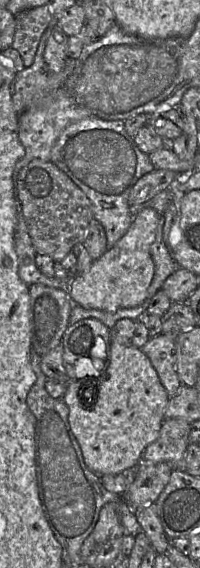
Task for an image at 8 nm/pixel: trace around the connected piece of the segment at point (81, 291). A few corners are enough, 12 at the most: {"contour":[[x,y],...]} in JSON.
{"contour":[[159,218],[126,234],[73,275],[72,304],[114,313],[143,303]]}

